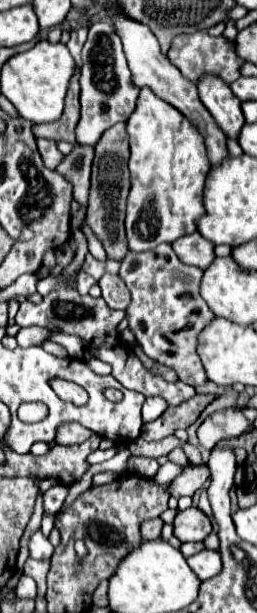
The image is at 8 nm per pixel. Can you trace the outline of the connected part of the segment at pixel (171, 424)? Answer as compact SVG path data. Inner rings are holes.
M195 395L179 407L169 407L159 419L142 427L141 437L146 441L159 441L167 435L173 435L175 429L187 429L211 399L213 395Z

